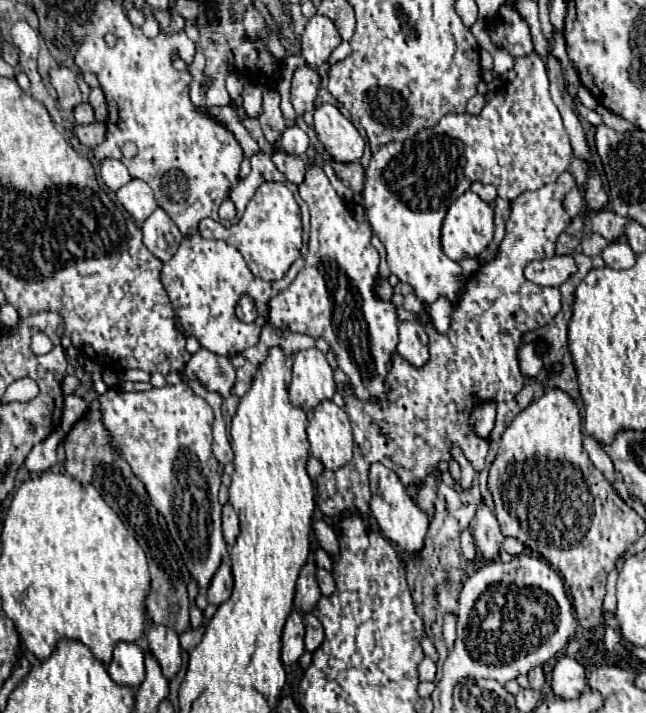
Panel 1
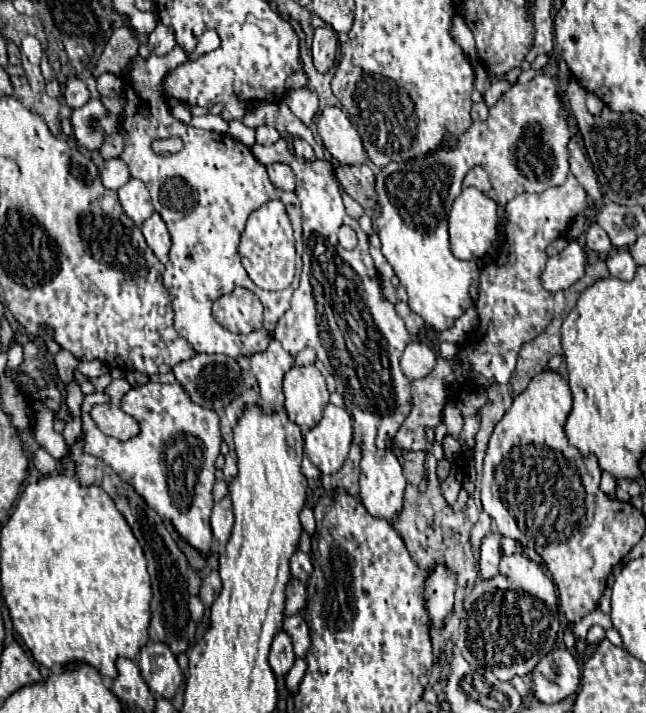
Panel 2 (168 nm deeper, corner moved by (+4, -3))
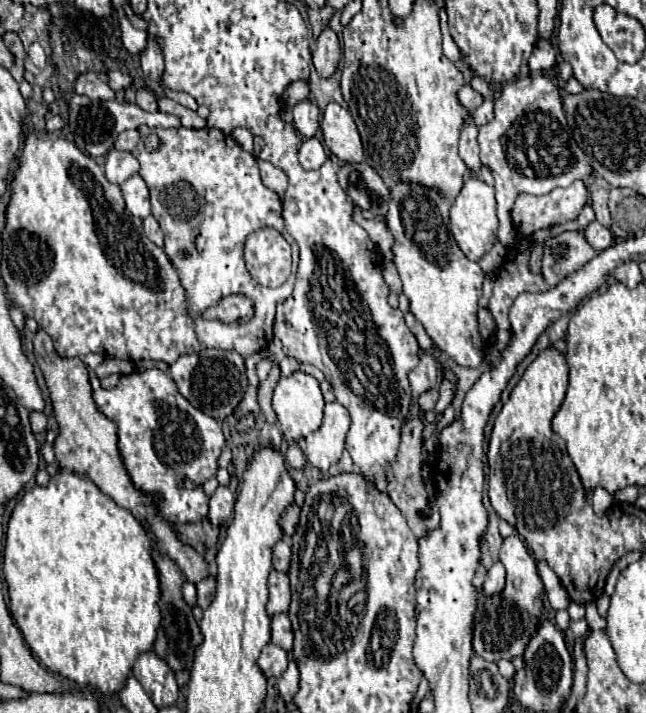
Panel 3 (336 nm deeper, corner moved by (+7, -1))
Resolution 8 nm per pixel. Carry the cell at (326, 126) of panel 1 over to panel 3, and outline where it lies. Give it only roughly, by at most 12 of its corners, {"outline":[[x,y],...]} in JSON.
{"outline":[[331,102],[321,122],[327,148],[361,162],[363,146],[347,108]]}

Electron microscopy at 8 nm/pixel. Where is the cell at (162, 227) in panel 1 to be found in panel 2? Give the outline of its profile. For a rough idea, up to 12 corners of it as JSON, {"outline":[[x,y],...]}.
{"outline":[[152,214],[142,224],[142,234],[156,258],[166,264],[170,234],[160,218]]}

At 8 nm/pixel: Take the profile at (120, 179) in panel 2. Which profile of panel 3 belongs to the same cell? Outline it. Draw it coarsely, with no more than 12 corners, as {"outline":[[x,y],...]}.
{"outline":[[109,150],[105,176],[111,184],[123,184],[139,162],[131,152]]}

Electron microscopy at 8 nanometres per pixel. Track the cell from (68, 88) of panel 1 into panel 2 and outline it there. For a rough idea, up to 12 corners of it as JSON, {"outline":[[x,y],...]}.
{"outline":[[68,78],[64,98],[70,108],[90,100],[86,82]]}

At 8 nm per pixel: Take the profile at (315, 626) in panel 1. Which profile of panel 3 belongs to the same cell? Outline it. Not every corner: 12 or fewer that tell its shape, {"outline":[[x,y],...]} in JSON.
{"outline":[[287,614],[271,618],[271,642],[293,650],[293,628]]}

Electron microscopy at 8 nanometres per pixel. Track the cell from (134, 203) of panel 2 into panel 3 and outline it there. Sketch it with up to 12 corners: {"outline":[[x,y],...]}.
{"outline":[[139,174],[121,184],[127,210],[137,218],[151,214],[149,190]]}

